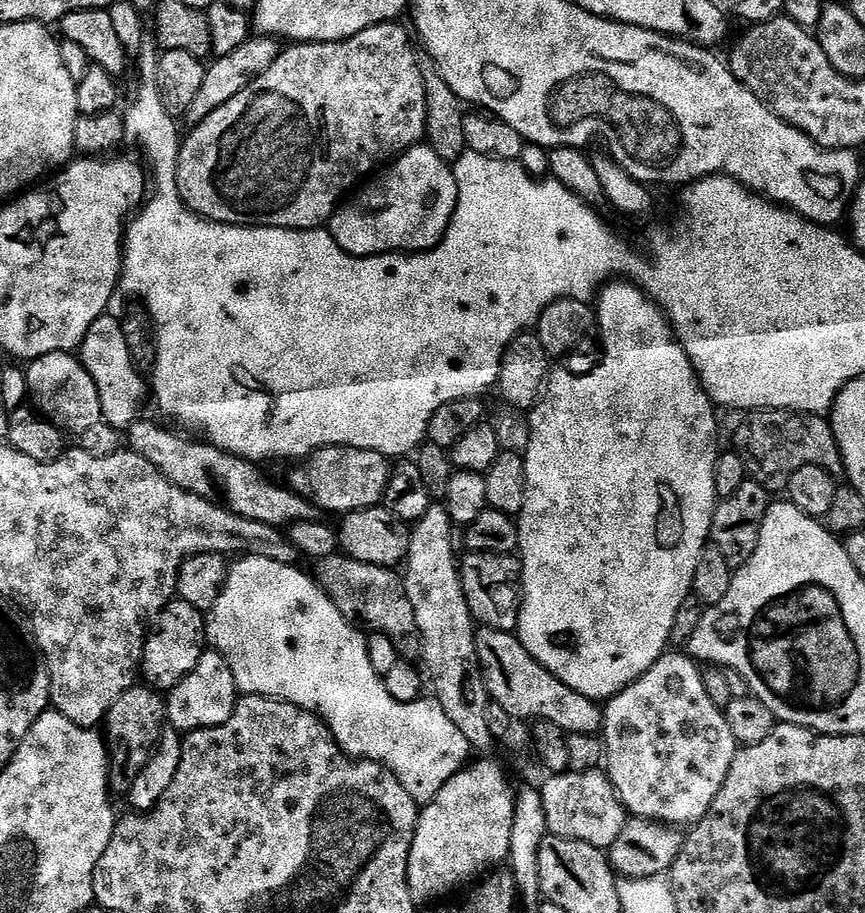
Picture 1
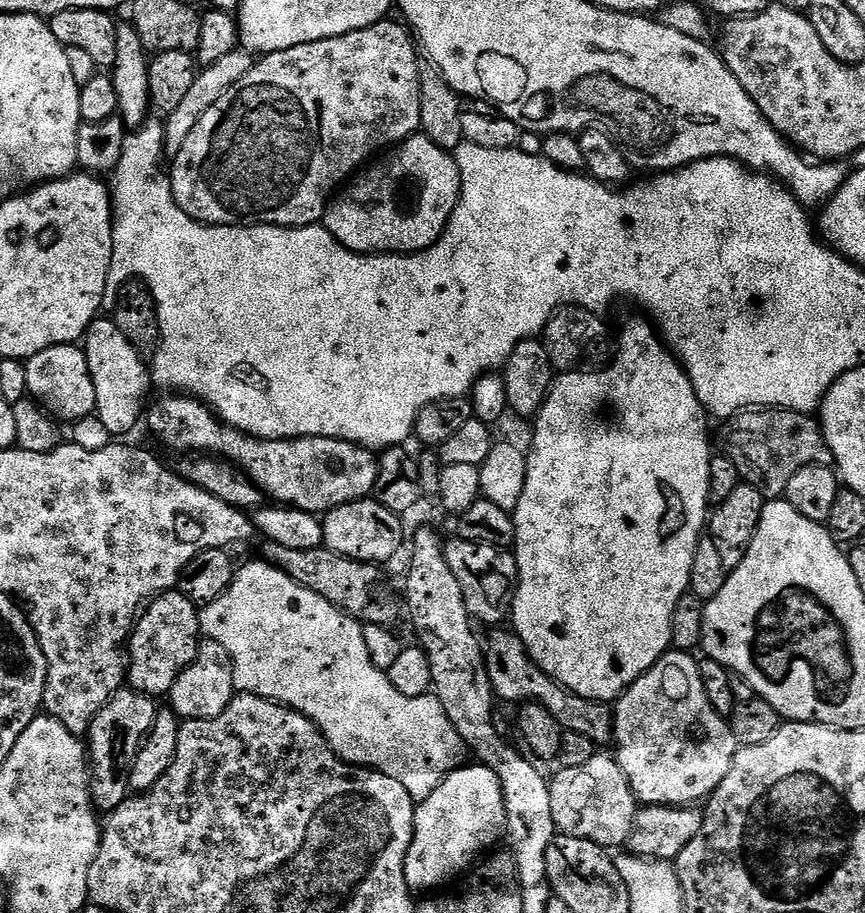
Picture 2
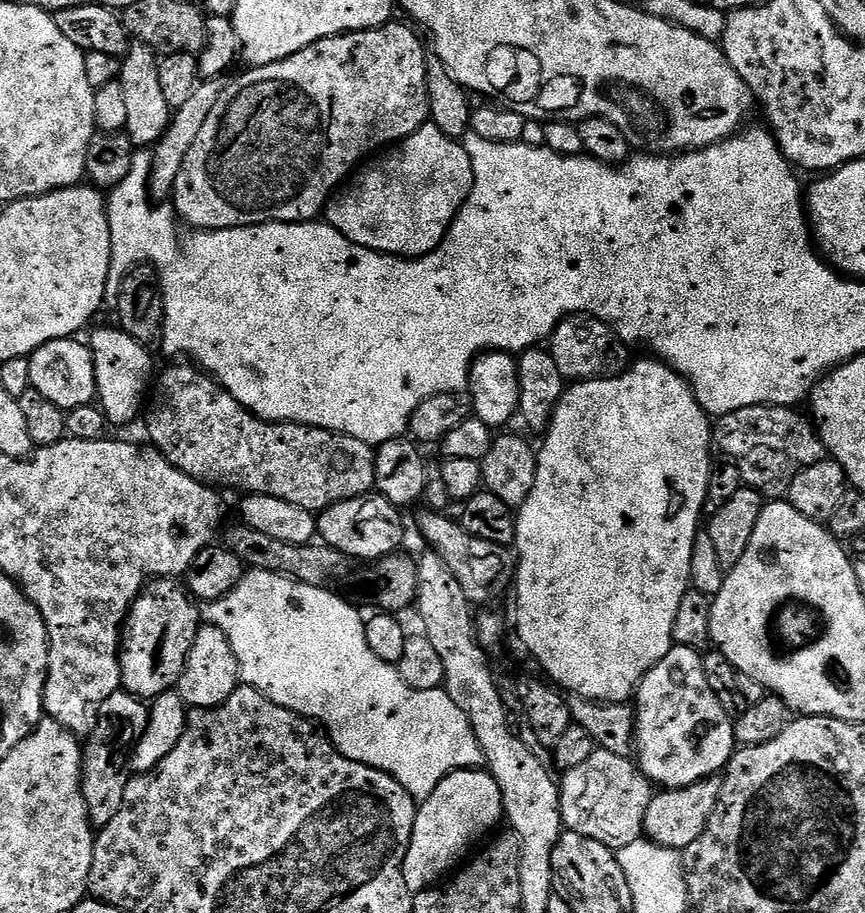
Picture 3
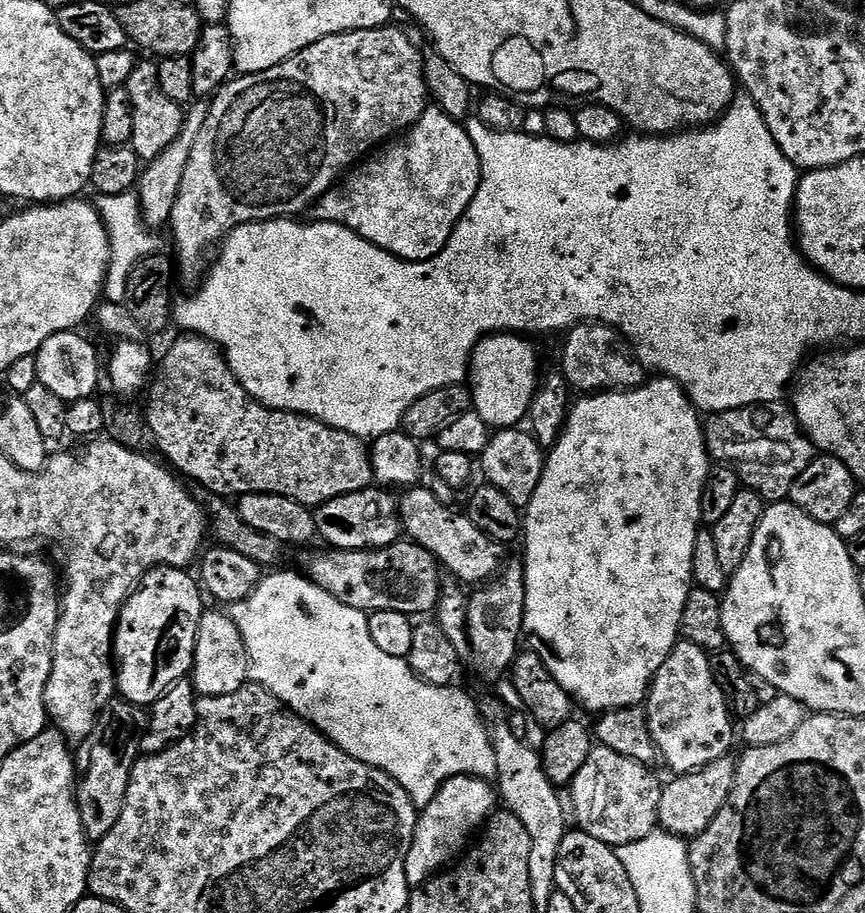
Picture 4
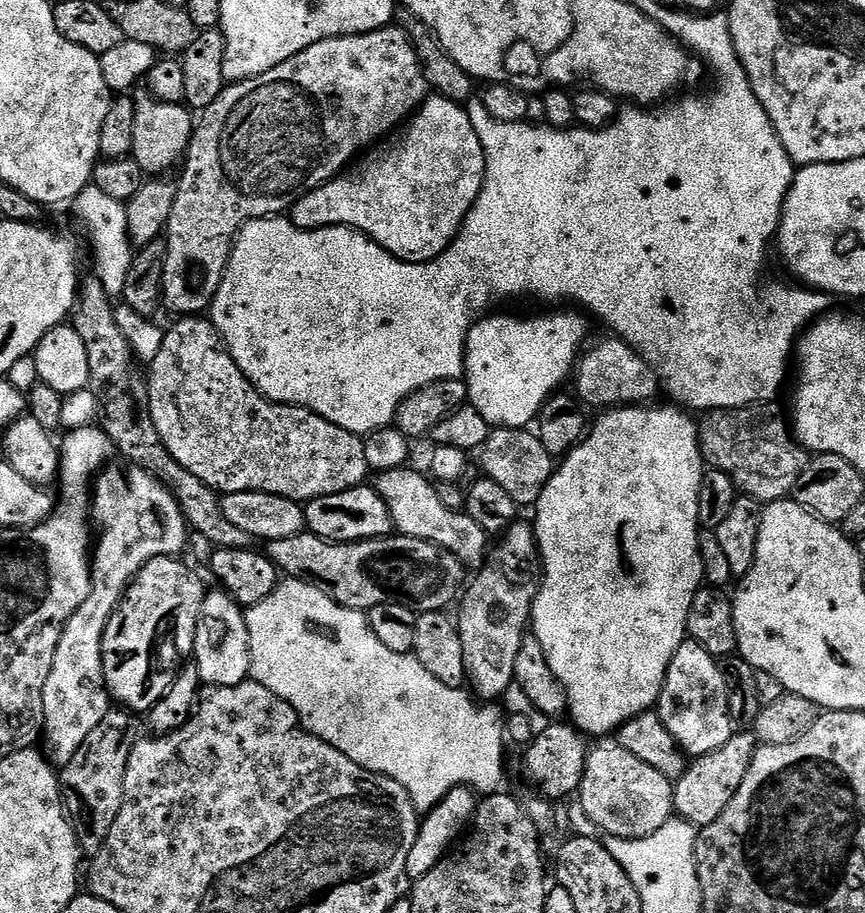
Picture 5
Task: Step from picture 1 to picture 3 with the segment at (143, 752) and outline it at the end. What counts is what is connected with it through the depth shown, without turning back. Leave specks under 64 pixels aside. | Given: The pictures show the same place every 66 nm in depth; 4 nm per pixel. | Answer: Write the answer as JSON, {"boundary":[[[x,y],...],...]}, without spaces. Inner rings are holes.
{"boundary":[[[121,690],[110,694],[110,698],[102,702],[94,730],[83,741],[84,778],[80,785],[86,802],[88,820],[93,829],[106,827],[118,814],[118,810],[122,810],[122,797],[126,794],[126,786],[130,779],[132,748],[146,730],[148,709],[149,705],[145,701],[129,692]]]}

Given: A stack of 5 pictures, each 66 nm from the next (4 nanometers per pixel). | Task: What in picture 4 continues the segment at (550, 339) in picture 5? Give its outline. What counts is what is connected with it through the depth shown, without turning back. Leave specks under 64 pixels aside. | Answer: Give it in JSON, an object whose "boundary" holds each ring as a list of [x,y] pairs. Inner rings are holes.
{"boundary":[[[498,332],[495,336],[485,336],[483,340],[476,343],[476,349],[472,352],[472,358],[470,361],[470,387],[472,390],[472,407],[475,412],[480,415],[482,422],[486,422],[489,429],[499,430],[502,428],[515,428],[521,423],[520,419],[527,417],[529,415],[530,409],[532,407],[532,399],[536,393],[538,387],[538,376],[536,380],[536,348],[532,344],[531,339],[525,338],[520,334],[509,334],[507,332]]]}

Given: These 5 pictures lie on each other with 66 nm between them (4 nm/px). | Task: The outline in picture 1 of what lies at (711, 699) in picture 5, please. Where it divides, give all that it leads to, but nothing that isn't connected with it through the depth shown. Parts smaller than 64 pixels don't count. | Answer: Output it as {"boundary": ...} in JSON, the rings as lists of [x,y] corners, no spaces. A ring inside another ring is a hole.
{"boundary":[[[687,654],[661,656],[646,674],[607,701],[603,710],[604,764],[625,809],[642,820],[658,820],[673,826],[696,825],[710,810],[718,790],[722,790],[722,782],[726,782],[738,751],[722,709],[706,694],[697,661]]]}

